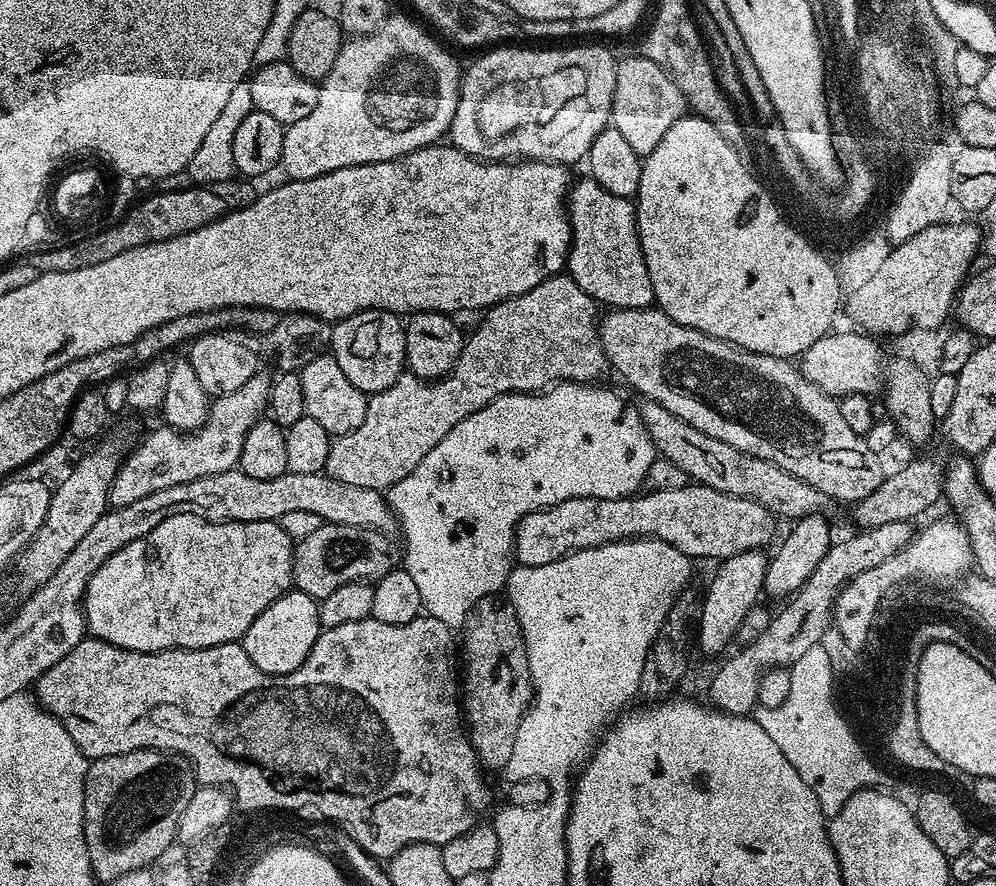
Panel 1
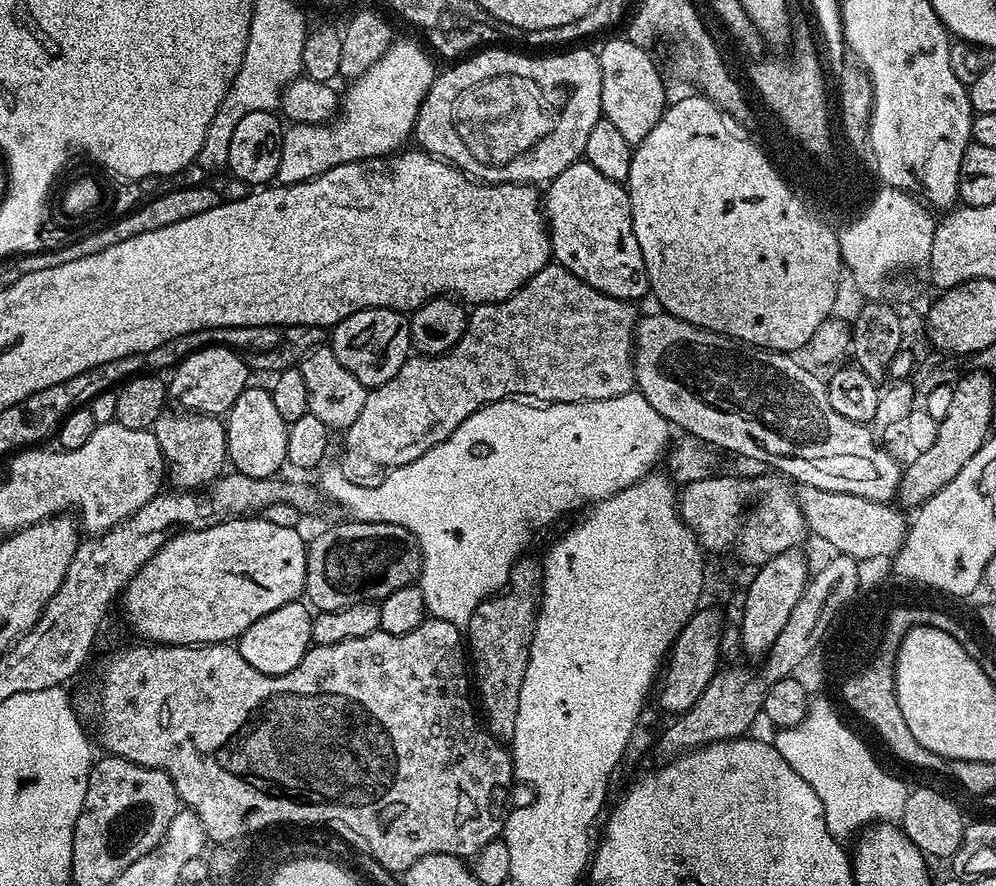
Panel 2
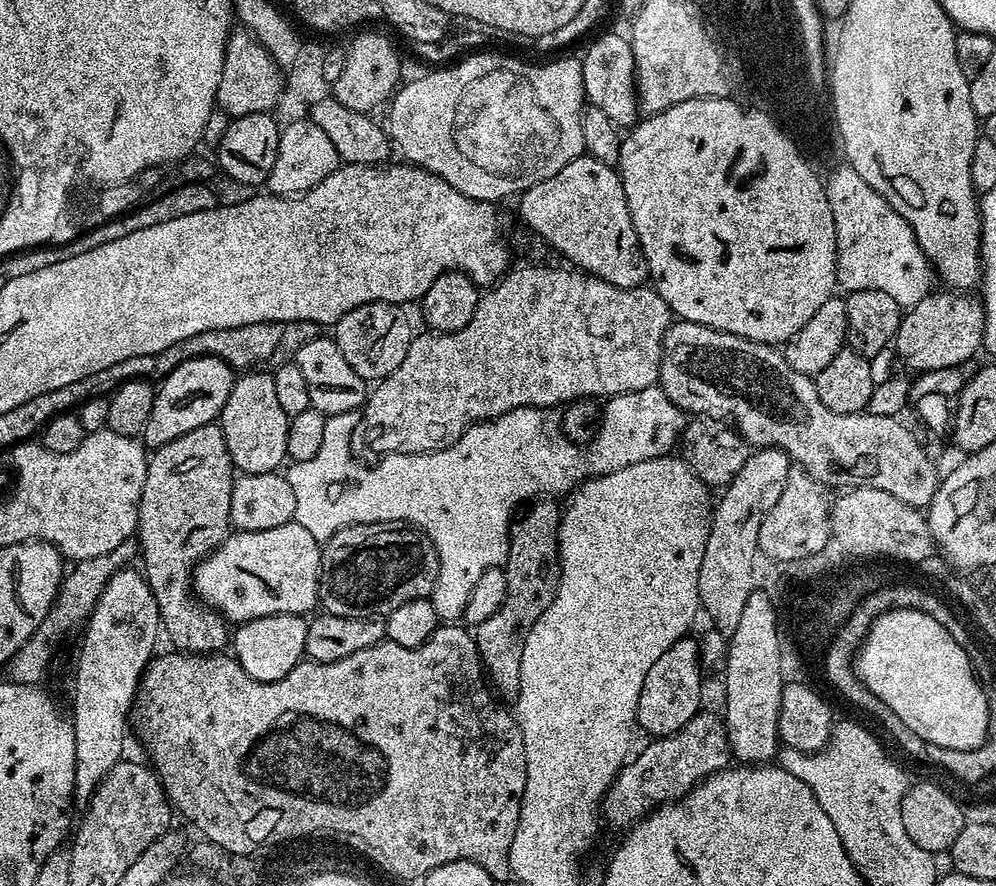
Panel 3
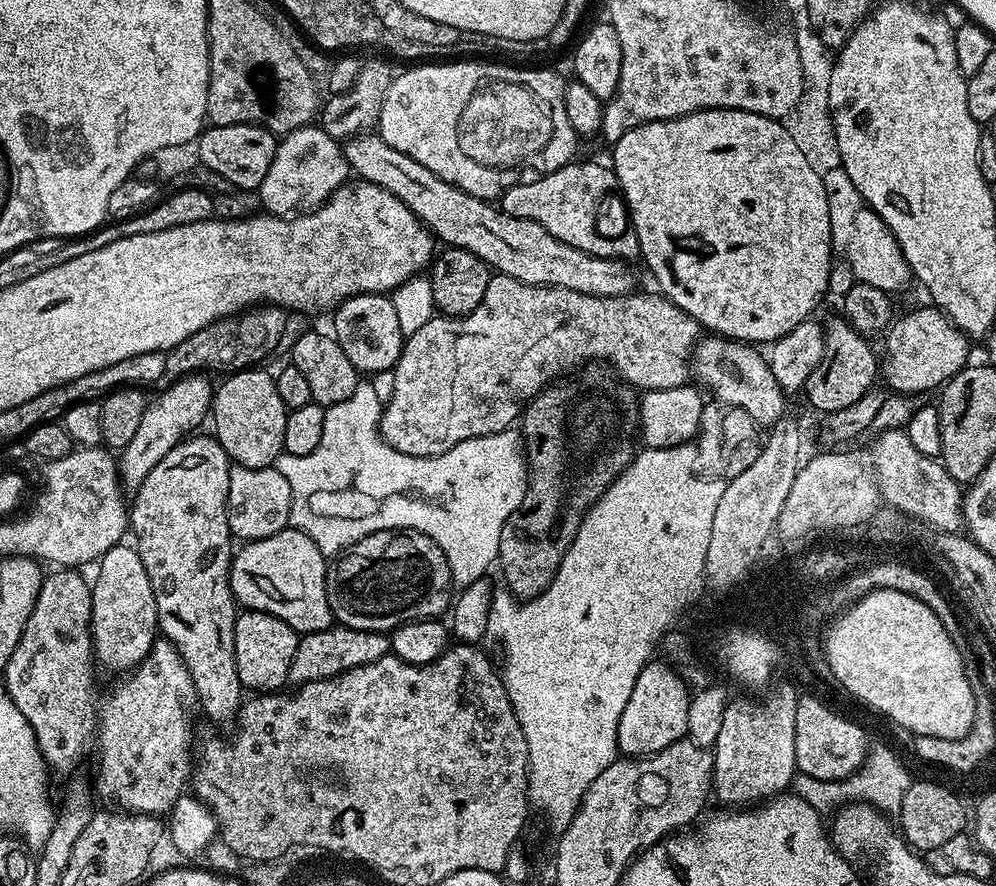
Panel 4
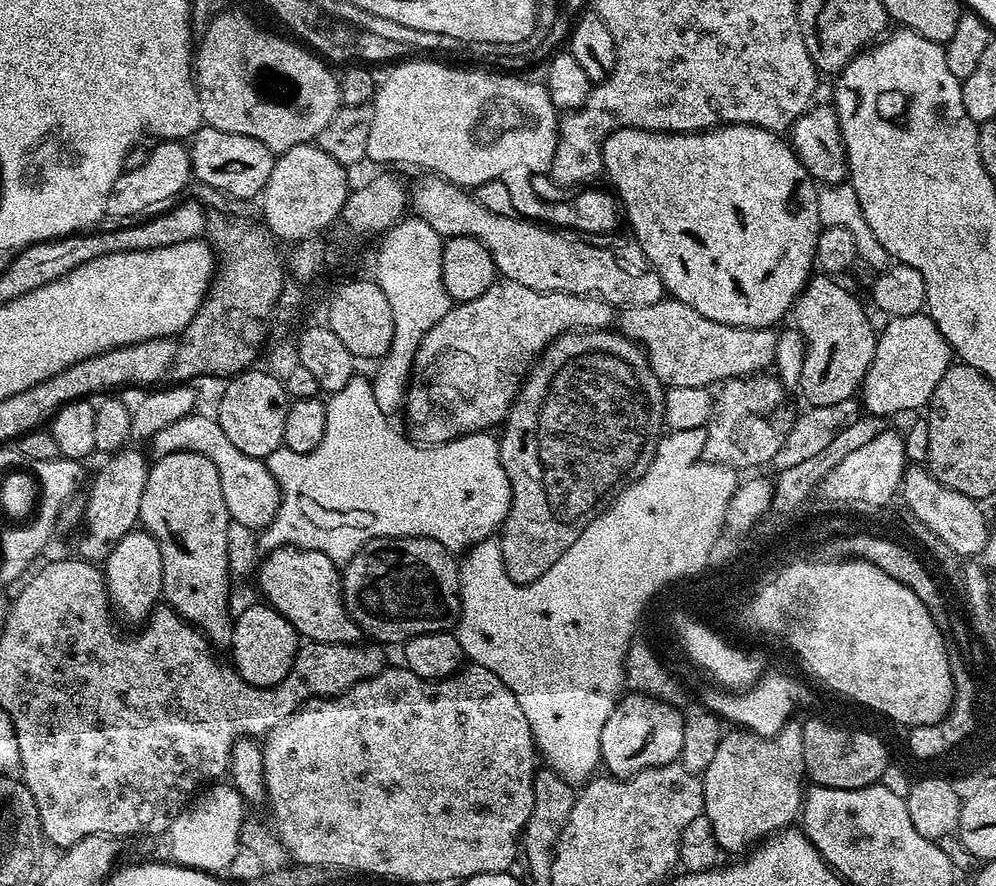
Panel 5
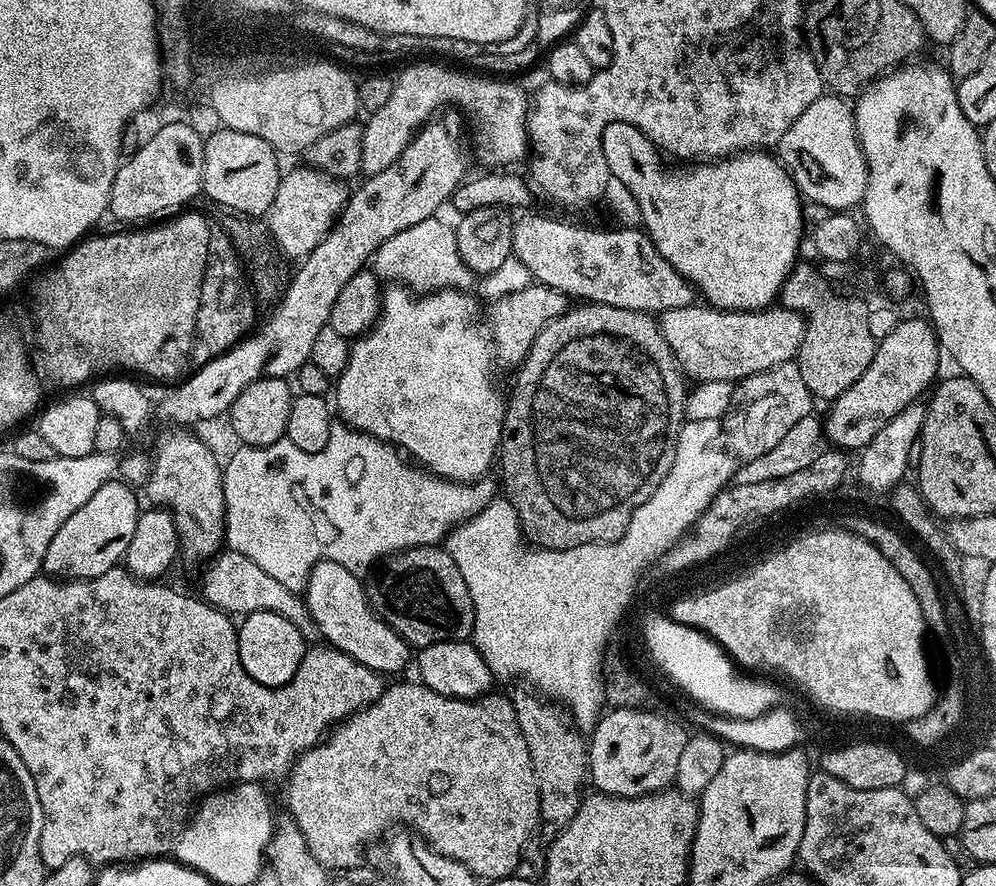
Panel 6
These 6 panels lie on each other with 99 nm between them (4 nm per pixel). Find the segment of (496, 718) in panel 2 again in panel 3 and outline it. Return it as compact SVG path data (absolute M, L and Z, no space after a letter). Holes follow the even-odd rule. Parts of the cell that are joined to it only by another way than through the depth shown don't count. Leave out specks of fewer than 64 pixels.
M552 498L537 499L531 506L523 509L524 516L517 515L513 519L508 529L508 558L502 565L505 580L504 601L501 602L497 612L490 613L477 628L474 628L476 649L480 655L480 663L486 669L487 679L490 681L491 687L508 702L515 701L516 696L520 693L522 646L526 634L534 626L534 622L538 618L542 618L546 606L550 606L560 581L560 518L562 508L561 505L556 504L559 503Z

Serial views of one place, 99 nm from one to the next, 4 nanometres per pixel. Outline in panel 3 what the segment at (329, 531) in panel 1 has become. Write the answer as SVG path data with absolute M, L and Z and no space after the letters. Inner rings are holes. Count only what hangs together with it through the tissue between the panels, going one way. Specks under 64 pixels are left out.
M350 524L338 530L320 549L320 598L324 612L346 618L387 618L398 606L431 597L438 582L438 554L419 528L387 524Z

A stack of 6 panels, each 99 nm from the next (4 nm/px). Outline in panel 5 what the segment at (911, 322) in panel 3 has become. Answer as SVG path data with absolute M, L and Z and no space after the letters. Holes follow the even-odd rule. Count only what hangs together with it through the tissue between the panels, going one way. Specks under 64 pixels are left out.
M923 311L908 317L891 317L883 329L879 329L876 349L870 370L862 385L862 408L869 416L890 418L895 412L912 412L915 408L923 409L931 400L942 374L954 363L952 347L942 338L942 330Z

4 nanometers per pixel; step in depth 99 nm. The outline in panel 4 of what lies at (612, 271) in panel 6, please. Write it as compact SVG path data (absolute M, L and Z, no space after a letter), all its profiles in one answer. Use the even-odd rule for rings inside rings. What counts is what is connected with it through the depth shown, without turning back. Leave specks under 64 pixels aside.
M378 134L353 136L342 148L349 169L359 179L390 190L410 211L421 220L441 245L465 248L470 254L478 254L489 269L501 276L518 278L523 284L537 284L547 288L578 290L587 296L629 296L637 291L636 272L627 260L598 258L566 246L550 230L522 218L506 214L495 203L480 200L477 196L458 190L438 174L426 170L422 162L414 162L402 150L386 146Z

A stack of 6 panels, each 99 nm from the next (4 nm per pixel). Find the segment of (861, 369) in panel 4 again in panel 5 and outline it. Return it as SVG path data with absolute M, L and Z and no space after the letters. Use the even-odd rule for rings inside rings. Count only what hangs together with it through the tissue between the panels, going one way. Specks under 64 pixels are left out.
M816 274L809 279L792 305L791 319L796 319L794 328L801 333L805 342L805 356L798 392L805 396L811 407L834 406L834 402L853 399L861 391L866 374L872 365L876 349L877 329L872 329L872 320L864 313L860 300L847 292L839 279L827 274Z

